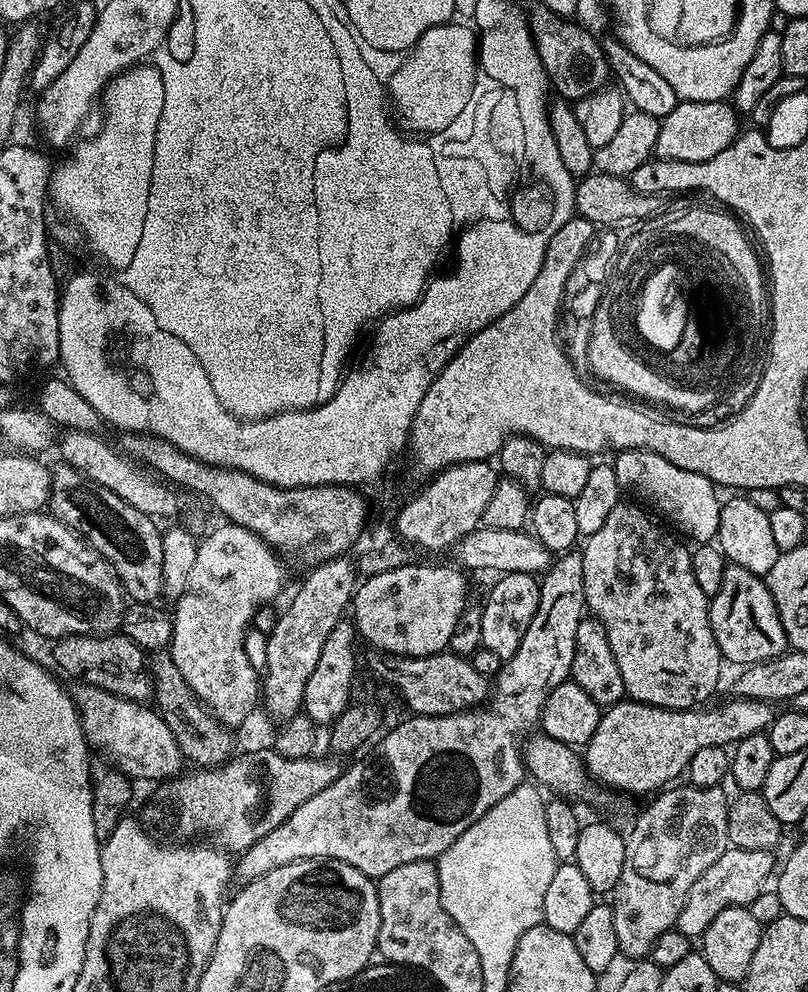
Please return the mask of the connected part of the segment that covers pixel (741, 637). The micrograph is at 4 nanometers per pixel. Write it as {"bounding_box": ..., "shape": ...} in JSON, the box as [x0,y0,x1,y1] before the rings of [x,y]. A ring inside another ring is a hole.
{"bounding_box":[708,564,789,666],"shape":[[[728,564],[722,574],[722,590],[710,598],[708,605],[710,614],[710,626],[714,638],[720,647],[721,657],[732,664],[747,666],[773,660],[783,656],[789,651],[786,630],[782,630],[782,622],[778,618],[778,606],[774,606],[774,598],[770,594],[767,583],[761,577],[756,576],[750,570],[746,570],[737,564]]]}

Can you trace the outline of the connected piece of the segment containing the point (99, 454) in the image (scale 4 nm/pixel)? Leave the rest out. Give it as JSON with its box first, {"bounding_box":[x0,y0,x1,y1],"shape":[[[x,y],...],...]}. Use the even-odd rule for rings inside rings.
{"bounding_box":[58,431,186,517],"shape":[[[65,431],[58,442],[61,461],[78,469],[85,476],[90,477],[92,481],[98,482],[99,485],[113,490],[114,494],[118,494],[136,510],[141,510],[142,513],[150,517],[172,516],[177,511],[178,514],[185,509],[186,503],[184,504],[183,498],[176,494],[178,492],[173,487],[142,471],[137,465],[126,459],[113,445],[111,447],[100,437],[101,435],[93,432]]]}

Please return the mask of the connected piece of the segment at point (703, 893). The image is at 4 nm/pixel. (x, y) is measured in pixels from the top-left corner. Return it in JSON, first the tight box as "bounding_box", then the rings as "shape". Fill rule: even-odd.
{"bounding_box":[675,847,773,938],"shape":[[[728,847],[722,858],[718,858],[718,862],[714,862],[714,866],[710,866],[710,870],[706,870],[706,874],[702,874],[694,886],[690,886],[690,894],[686,894],[686,902],[678,914],[675,929],[689,938],[700,938],[703,937],[706,926],[710,926],[710,922],[714,922],[722,910],[743,908],[754,903],[765,891],[764,883],[767,882],[768,875],[769,880],[773,875],[772,855],[768,850]]]}

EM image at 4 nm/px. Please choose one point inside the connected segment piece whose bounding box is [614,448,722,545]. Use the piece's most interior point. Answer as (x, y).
(688, 500)

